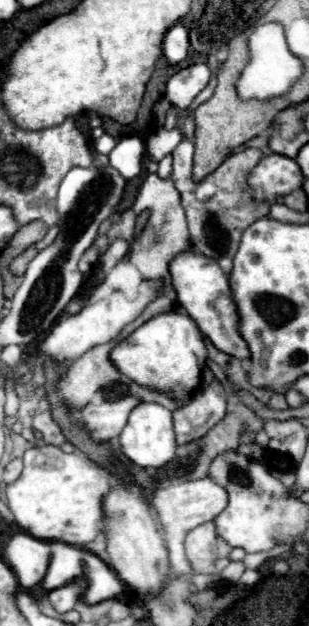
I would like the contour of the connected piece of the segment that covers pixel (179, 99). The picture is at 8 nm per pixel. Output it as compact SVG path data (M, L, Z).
M194 64L180 70L166 84L166 100L176 108L186 110L192 100L206 88L210 76L212 70L208 68L208 64Z

